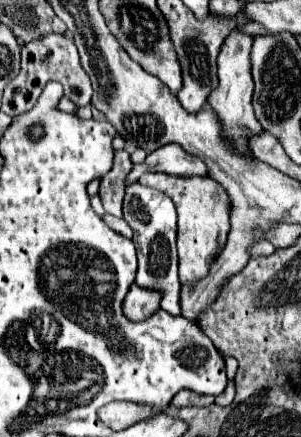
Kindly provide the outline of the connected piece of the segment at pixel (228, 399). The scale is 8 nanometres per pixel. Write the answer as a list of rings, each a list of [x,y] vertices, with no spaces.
[[[229,380],[224,392],[216,396],[215,403],[220,406],[228,406],[233,402],[235,393],[236,393],[236,389],[235,389],[234,381]]]

